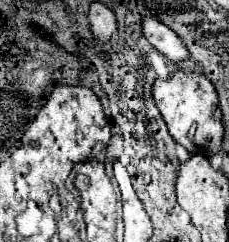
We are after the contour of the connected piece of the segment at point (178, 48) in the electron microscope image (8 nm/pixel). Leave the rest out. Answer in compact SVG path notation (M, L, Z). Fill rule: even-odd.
M142 17L142 33L170 61L188 59L188 49L184 47L184 43L176 37L176 33L170 27L160 23L158 19Z

